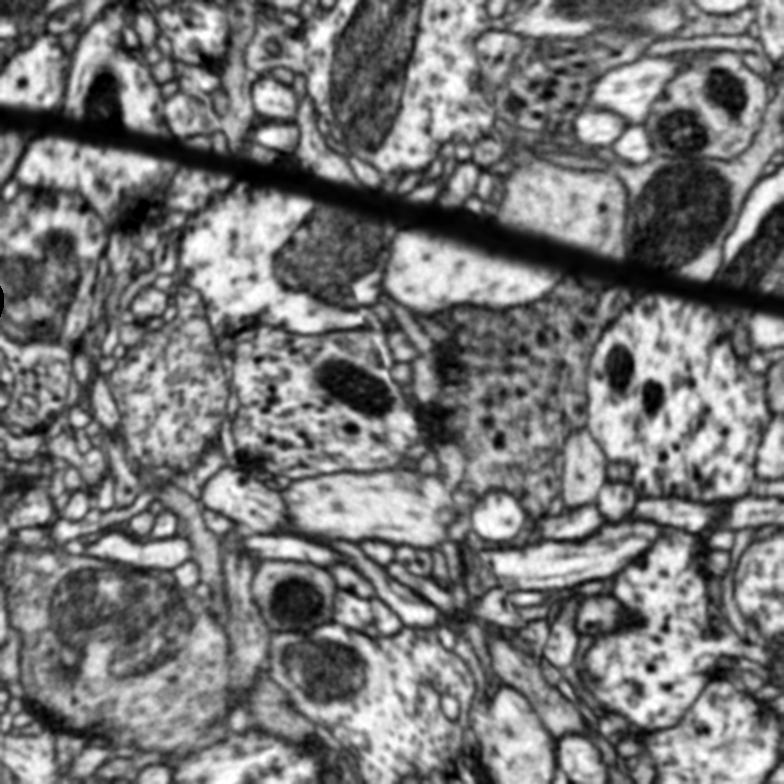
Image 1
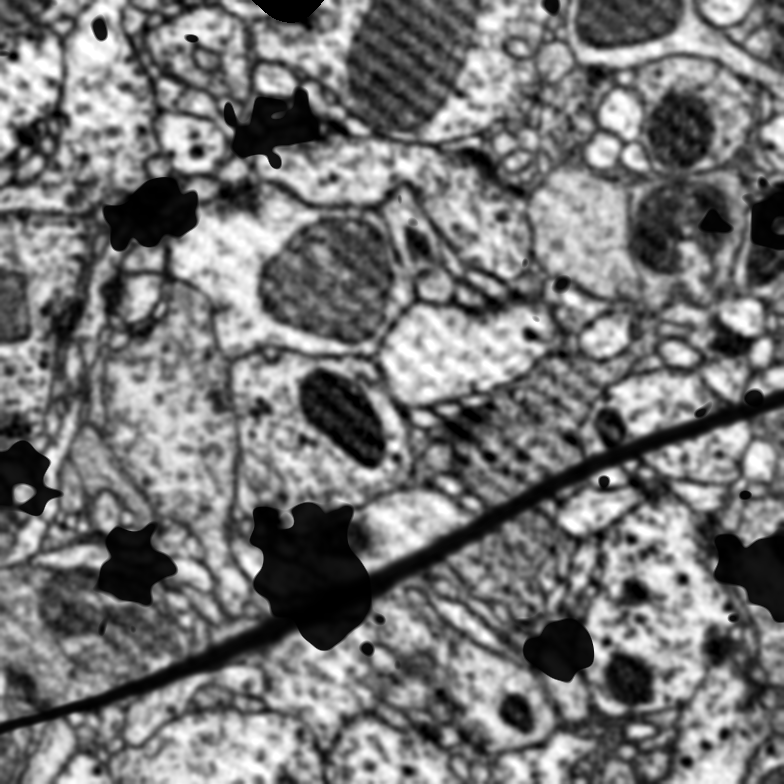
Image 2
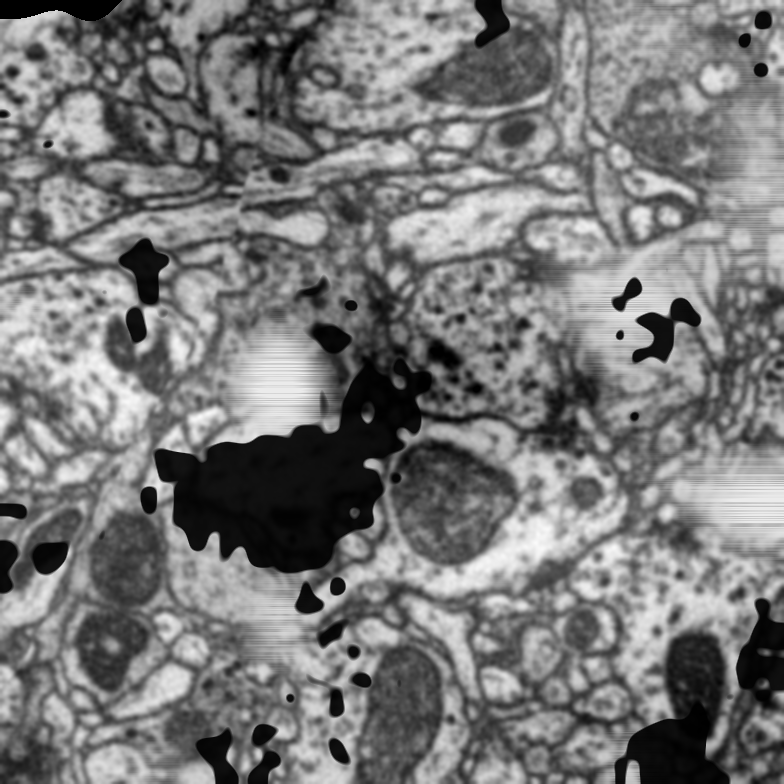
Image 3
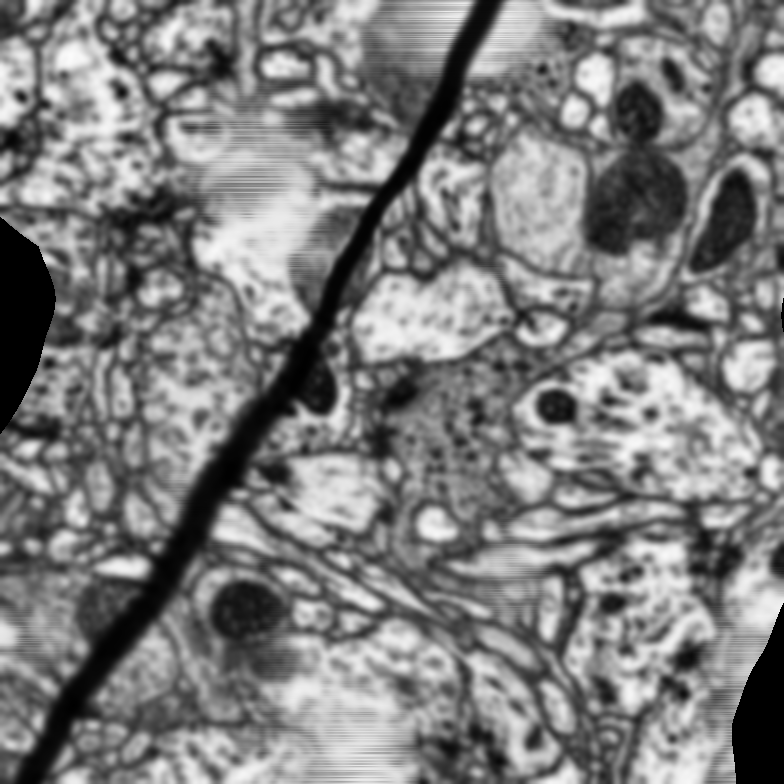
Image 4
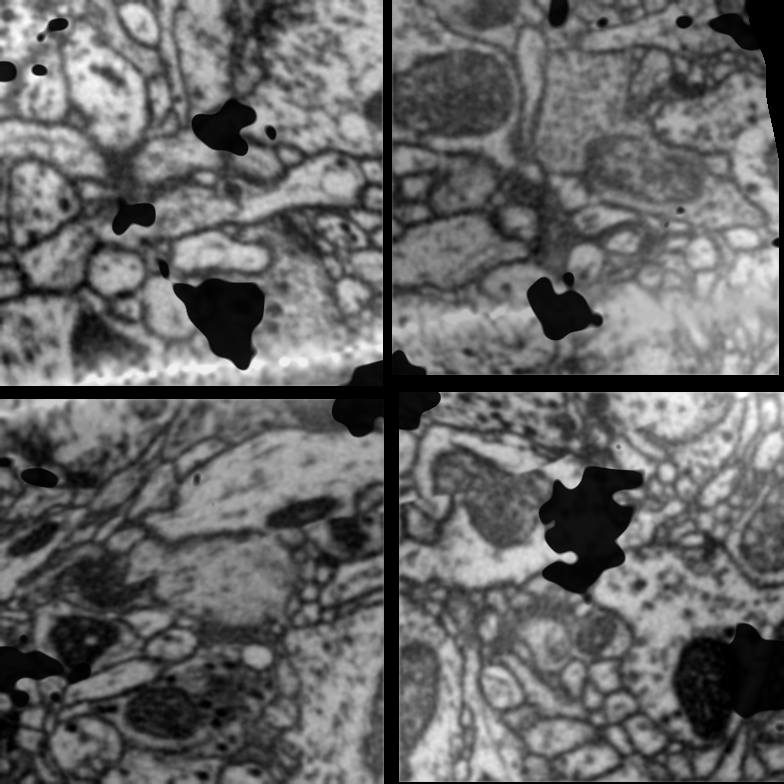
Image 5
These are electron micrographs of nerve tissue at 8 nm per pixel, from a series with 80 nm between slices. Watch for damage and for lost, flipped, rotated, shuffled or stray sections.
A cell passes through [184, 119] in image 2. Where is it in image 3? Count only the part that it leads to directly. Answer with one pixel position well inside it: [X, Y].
[586, 627]

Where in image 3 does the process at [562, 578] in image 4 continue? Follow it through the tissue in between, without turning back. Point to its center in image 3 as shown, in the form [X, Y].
[185, 144]

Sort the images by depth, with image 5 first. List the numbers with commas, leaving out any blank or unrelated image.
5, 3, 1, 4, 2

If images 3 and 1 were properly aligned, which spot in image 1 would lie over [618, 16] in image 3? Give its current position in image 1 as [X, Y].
[188, 727]

